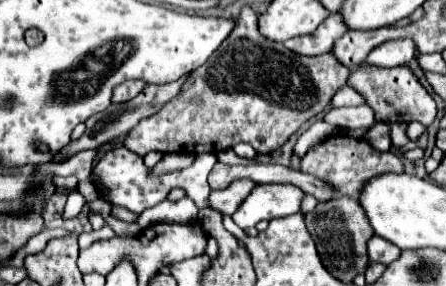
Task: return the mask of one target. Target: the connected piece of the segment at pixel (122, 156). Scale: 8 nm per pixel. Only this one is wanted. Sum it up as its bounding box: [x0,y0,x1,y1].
[93,147,187,213]

